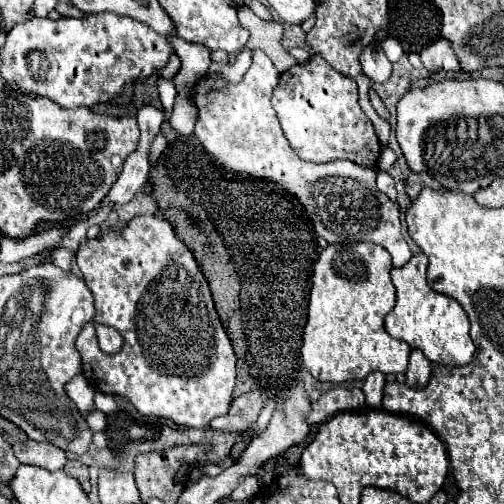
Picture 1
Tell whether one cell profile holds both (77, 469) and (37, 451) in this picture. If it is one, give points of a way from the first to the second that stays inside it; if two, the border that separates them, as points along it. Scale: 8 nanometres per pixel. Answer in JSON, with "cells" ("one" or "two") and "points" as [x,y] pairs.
{"cells":"two","points":[[63,469],[69,457]]}

